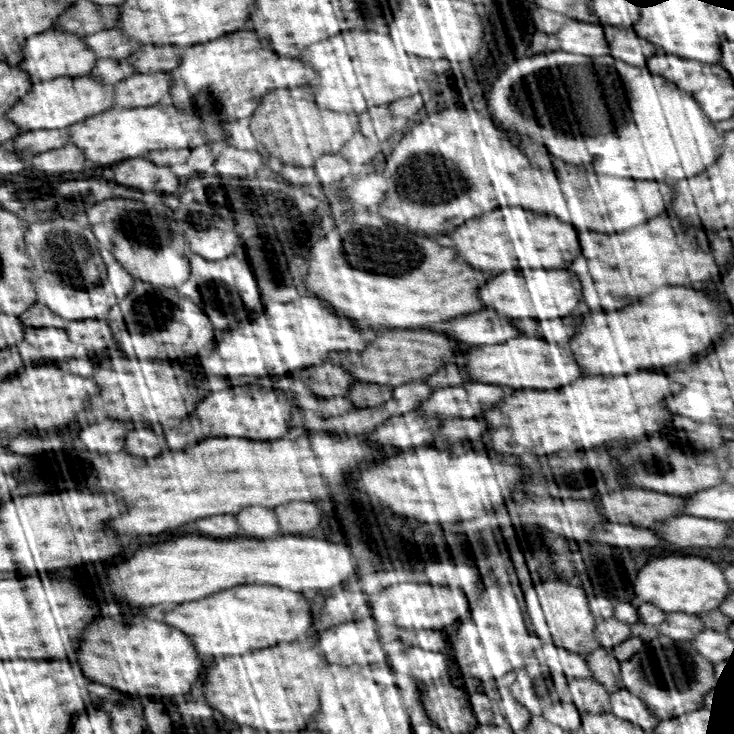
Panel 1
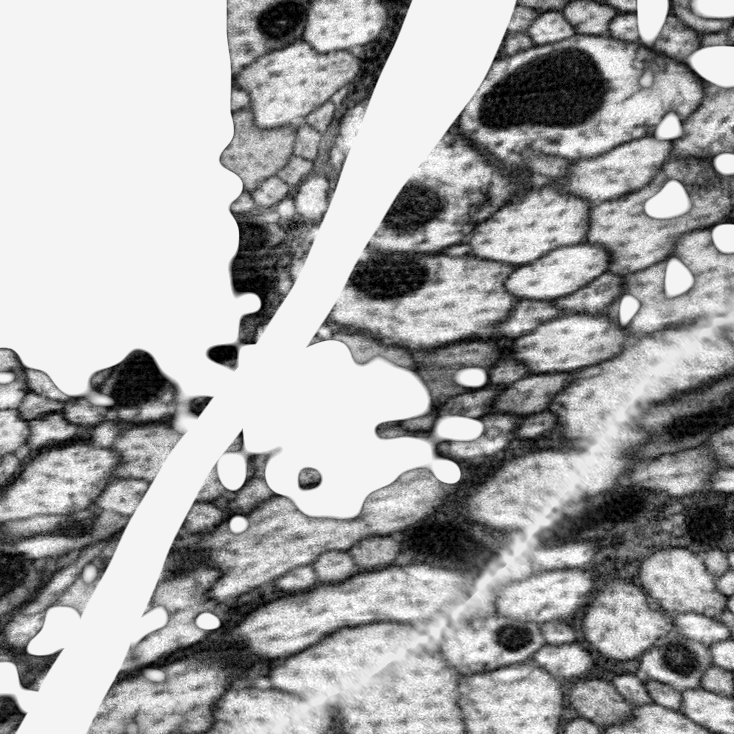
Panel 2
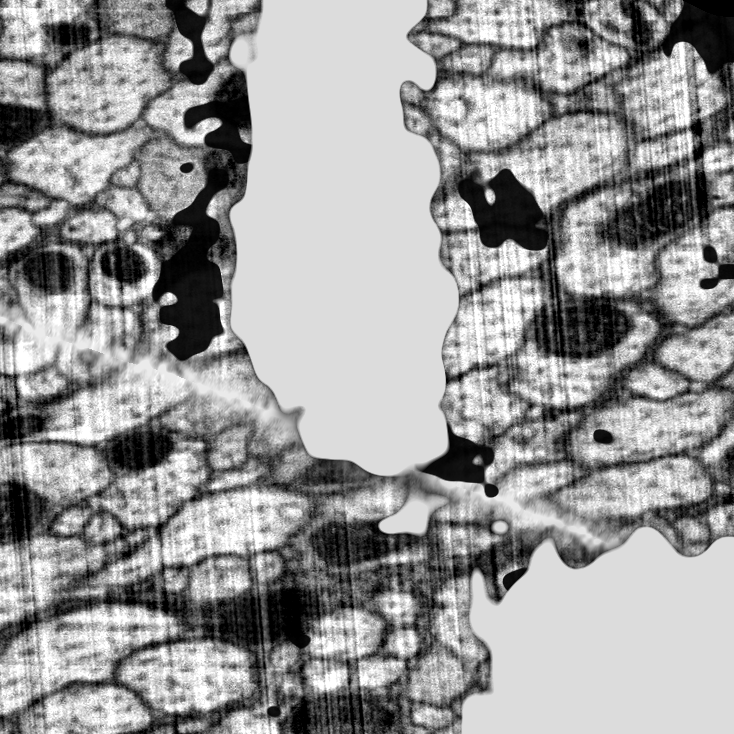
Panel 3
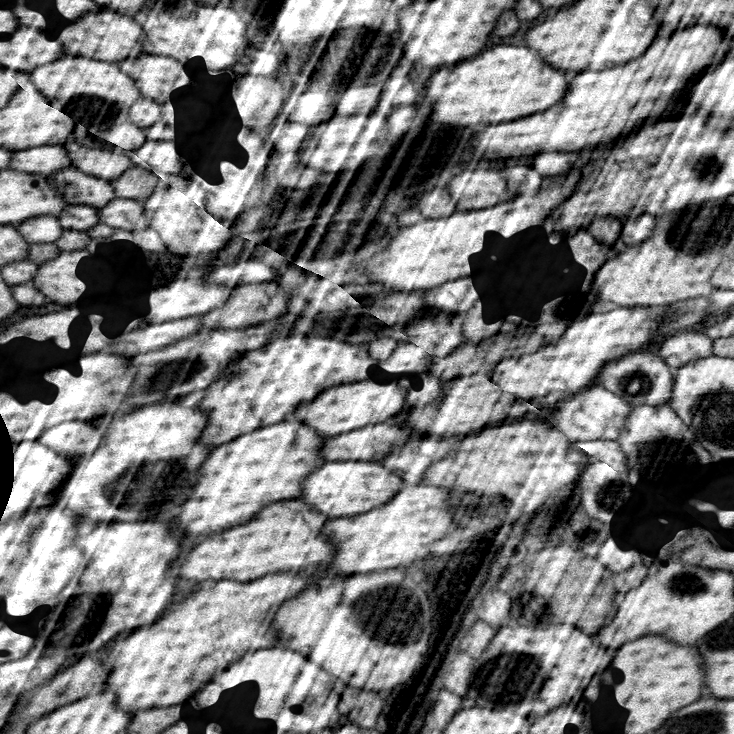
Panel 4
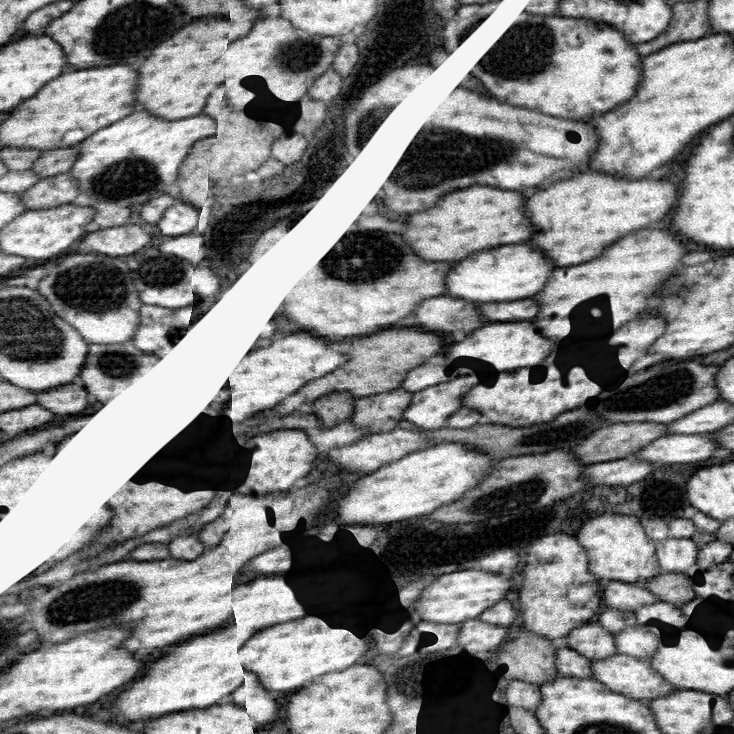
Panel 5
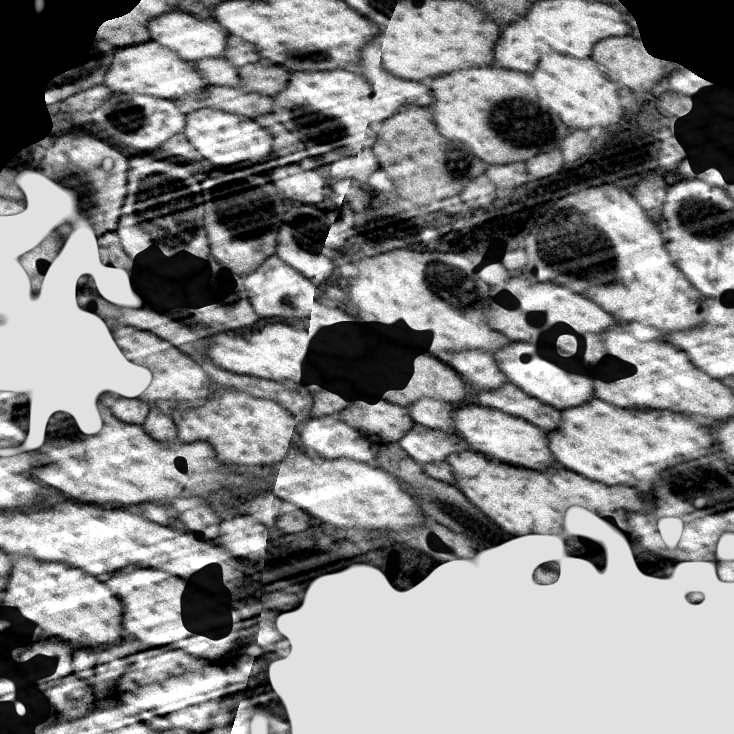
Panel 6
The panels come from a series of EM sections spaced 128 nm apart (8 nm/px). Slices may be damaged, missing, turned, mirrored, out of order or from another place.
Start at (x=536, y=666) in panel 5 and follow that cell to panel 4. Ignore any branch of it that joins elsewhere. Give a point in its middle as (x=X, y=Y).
(x=255, y=100)

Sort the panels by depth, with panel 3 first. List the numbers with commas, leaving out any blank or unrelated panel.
3, 4, 6, 5, 1, 2

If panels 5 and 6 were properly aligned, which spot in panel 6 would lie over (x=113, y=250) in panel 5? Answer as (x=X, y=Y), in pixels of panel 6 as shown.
(x=285, y=192)

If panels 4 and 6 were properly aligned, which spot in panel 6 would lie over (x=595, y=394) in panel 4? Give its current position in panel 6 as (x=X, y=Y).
(x=258, y=300)

